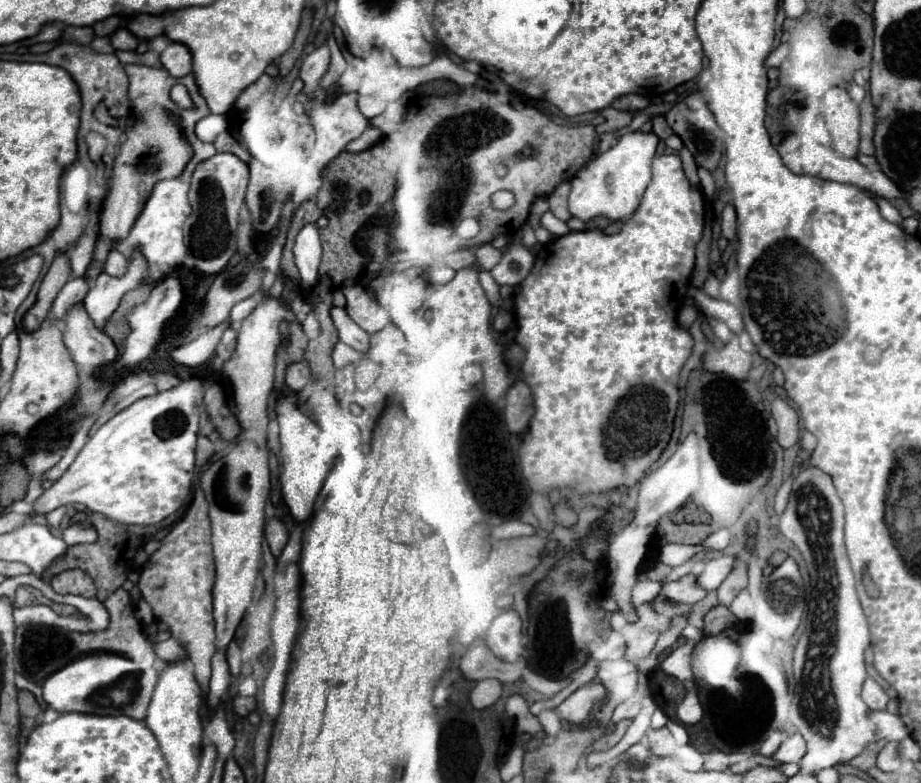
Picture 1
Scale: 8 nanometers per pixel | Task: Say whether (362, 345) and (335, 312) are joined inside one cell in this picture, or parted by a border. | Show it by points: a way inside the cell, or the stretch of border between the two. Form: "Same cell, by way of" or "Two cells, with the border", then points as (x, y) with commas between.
Same cell, by way of (355, 343)

